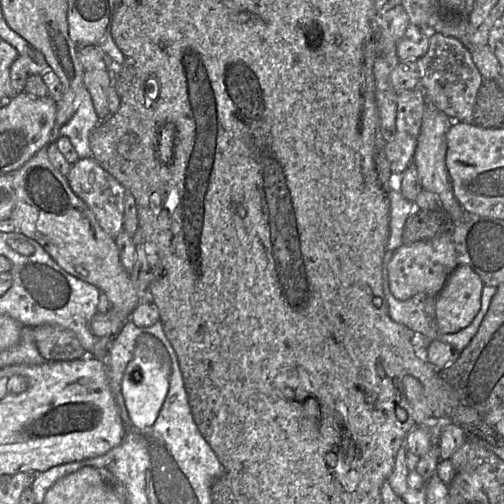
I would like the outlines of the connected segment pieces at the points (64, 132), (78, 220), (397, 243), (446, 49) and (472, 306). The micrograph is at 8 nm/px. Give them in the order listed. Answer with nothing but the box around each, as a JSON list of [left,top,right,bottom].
[[57,87,101,158],[9,147,143,337],[387,190,417,251],[419,31,484,122],[436,265,483,333]]

